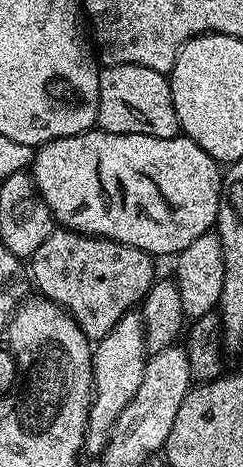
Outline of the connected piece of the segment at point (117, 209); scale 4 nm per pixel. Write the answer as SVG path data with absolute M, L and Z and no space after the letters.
M98 128L38 147L29 173L60 227L89 234L92 238L108 238L152 256L178 256L197 240L197 236L208 233L215 225L223 187L220 163L214 162L202 148L193 144L193 140L182 136L158 138L144 134L114 134Z

